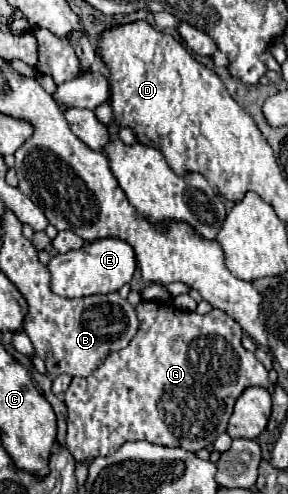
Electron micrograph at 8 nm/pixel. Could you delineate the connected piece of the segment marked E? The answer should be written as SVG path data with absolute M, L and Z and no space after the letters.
M98 239L92 241L86 249L68 251L64 255L52 257L48 263L52 273L52 291L60 297L86 297L86 295L100 295L100 293L114 293L124 283L130 283L136 271L136 253L134 249L122 239Z

